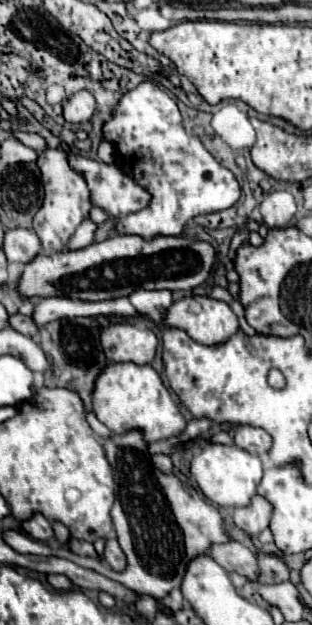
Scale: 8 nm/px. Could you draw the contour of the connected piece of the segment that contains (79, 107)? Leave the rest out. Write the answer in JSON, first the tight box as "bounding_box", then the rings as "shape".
{"bounding_box":[64,91,96,123],"shape":[[[78,91],[64,101],[64,119],[68,123],[90,121],[94,115],[94,109],[96,109],[94,95],[90,91]]]}

